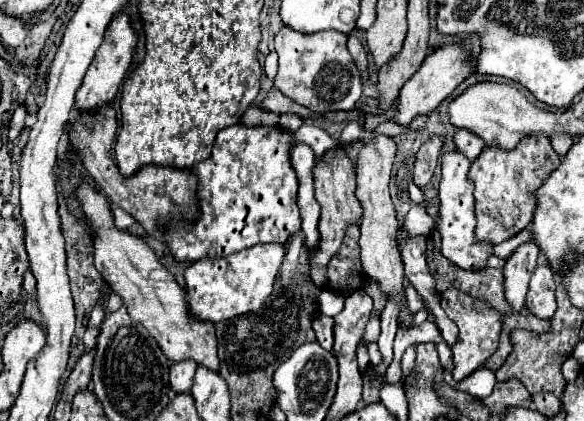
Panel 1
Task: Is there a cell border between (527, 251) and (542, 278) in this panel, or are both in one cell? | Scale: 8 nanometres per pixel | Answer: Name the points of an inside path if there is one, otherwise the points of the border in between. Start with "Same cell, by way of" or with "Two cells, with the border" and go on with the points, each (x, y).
Two cells, with the border (525, 307), (525, 299), (528, 291), (529, 281), (539, 263)

